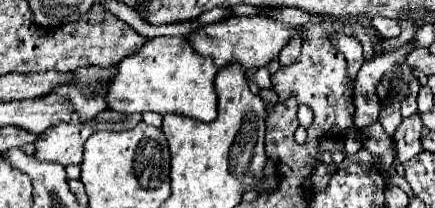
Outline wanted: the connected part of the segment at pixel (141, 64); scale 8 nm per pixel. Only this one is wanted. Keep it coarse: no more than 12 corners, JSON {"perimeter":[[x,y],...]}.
{"perimeter":[[184,36],[118,64],[110,110],[216,118],[216,64]]}

